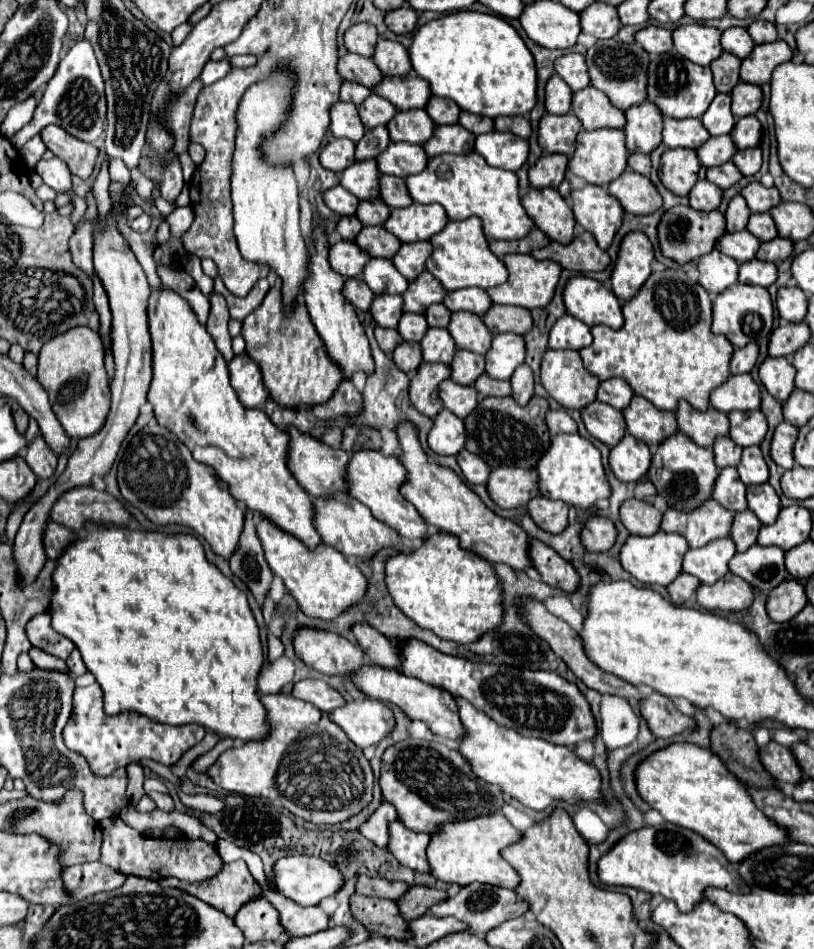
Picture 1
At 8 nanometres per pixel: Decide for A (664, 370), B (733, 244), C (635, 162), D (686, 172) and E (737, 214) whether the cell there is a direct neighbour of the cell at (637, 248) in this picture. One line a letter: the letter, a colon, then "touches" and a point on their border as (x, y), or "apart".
A: touches (638, 289)
B: apart
C: apart
D: apart
E: apart

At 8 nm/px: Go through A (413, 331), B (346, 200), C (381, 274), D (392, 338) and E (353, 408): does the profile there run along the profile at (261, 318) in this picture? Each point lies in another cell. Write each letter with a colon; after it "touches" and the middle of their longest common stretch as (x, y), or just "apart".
A: apart
B: apart
C: apart
D: apart
E: touches (331, 396)

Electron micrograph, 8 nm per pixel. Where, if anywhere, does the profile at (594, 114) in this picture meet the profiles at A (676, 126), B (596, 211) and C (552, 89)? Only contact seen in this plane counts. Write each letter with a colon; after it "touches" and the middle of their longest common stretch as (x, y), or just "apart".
A: apart
B: apart
C: touches (571, 101)

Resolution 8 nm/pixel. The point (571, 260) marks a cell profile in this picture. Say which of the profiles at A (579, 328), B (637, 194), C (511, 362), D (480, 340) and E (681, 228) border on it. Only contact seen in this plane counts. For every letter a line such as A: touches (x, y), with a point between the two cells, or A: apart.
A: apart
B: apart
C: apart
D: apart
E: apart

